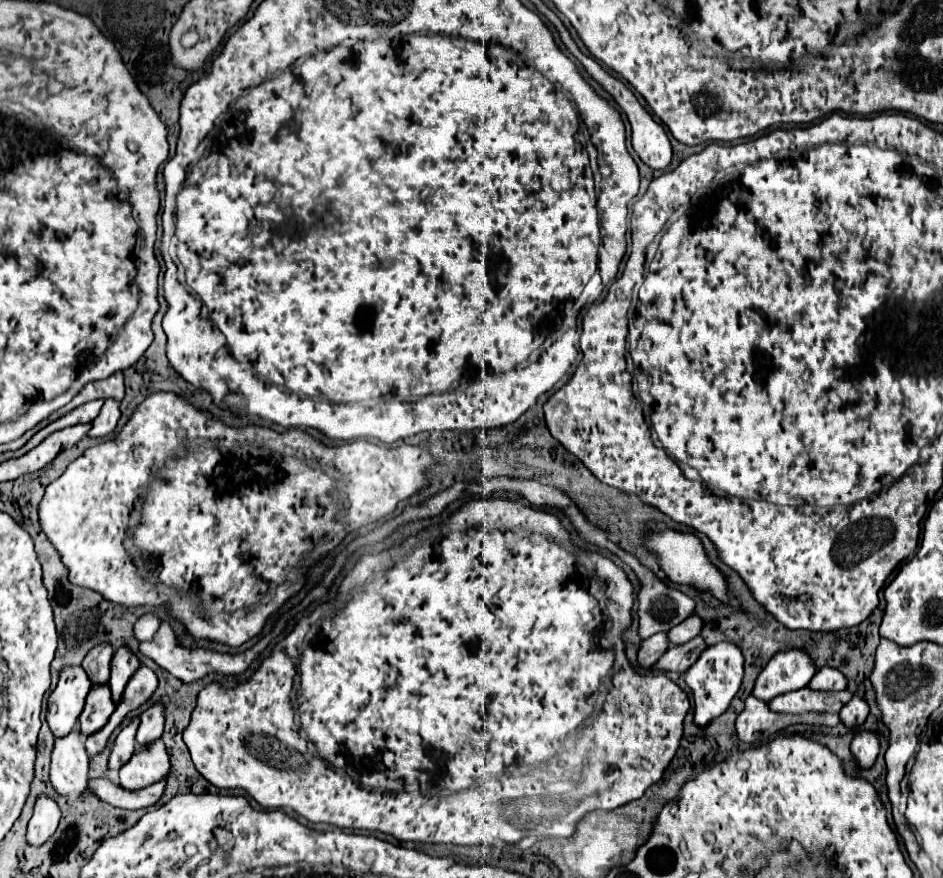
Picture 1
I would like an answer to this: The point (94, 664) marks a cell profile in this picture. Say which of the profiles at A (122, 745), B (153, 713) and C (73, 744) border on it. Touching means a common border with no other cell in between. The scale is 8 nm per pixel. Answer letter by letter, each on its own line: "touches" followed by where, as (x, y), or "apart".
A: apart
B: apart
C: apart

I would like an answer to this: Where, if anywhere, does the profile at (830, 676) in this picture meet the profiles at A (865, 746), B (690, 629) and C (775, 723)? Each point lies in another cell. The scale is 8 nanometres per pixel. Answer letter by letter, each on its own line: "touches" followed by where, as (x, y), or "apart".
A: apart
B: apart
C: apart

